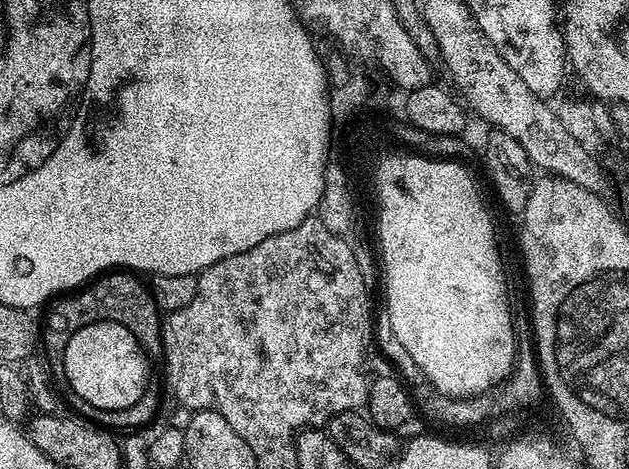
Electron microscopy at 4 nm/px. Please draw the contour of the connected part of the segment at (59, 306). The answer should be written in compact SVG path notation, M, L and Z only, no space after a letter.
M114 270L96 278L92 283L81 287L78 291L55 299L48 307L45 320L40 328L40 344L44 348L47 365L55 381L65 381L63 356L68 341L80 328L87 327L90 323L116 322L132 331L134 318L126 318L126 302L148 302L151 295L146 298L126 298L126 270Z

